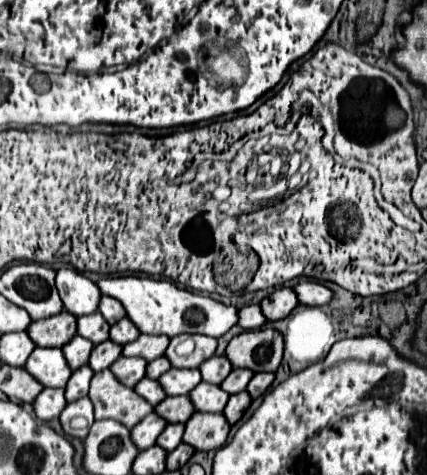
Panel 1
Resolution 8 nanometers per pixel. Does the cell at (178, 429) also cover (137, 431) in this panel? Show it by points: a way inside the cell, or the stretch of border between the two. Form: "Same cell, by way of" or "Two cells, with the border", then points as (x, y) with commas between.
Two cells, with the border (156, 445), (156, 442), (158, 441), (160, 434), (164, 432), (166, 426), (169, 423)

